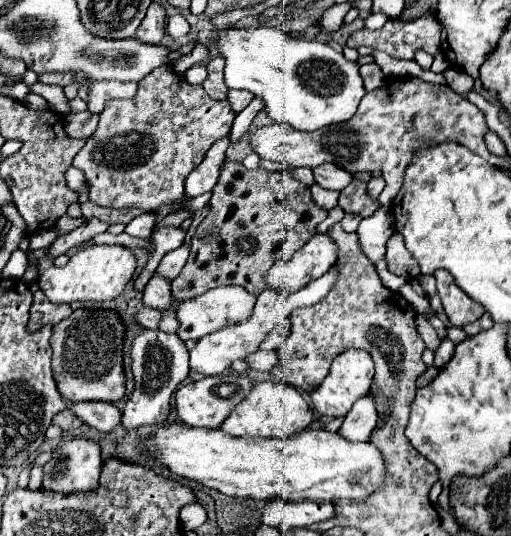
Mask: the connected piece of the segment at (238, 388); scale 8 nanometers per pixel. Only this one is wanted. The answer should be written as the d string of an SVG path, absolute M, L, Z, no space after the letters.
M233 371L223 373L223 375L215 375L215 377L205 377L201 381L193 381L189 385L183 385L181 389L175 391L177 415L189 427L215 429L227 419L229 411L241 399L245 399L245 395L251 391L251 385L253 385L253 381L247 375L239 375L239 373L233 373Z

